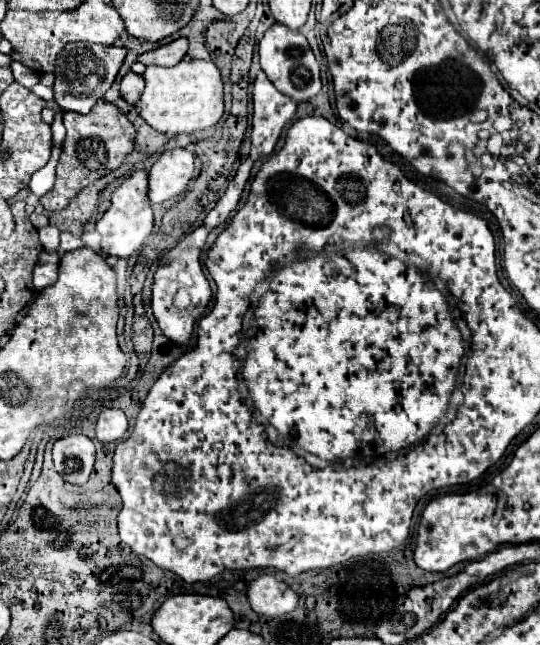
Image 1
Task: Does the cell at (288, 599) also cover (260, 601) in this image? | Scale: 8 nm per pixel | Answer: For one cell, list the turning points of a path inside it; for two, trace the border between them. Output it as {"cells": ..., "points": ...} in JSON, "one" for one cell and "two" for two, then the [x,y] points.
{"cells":"one","points":[[274,602]]}

